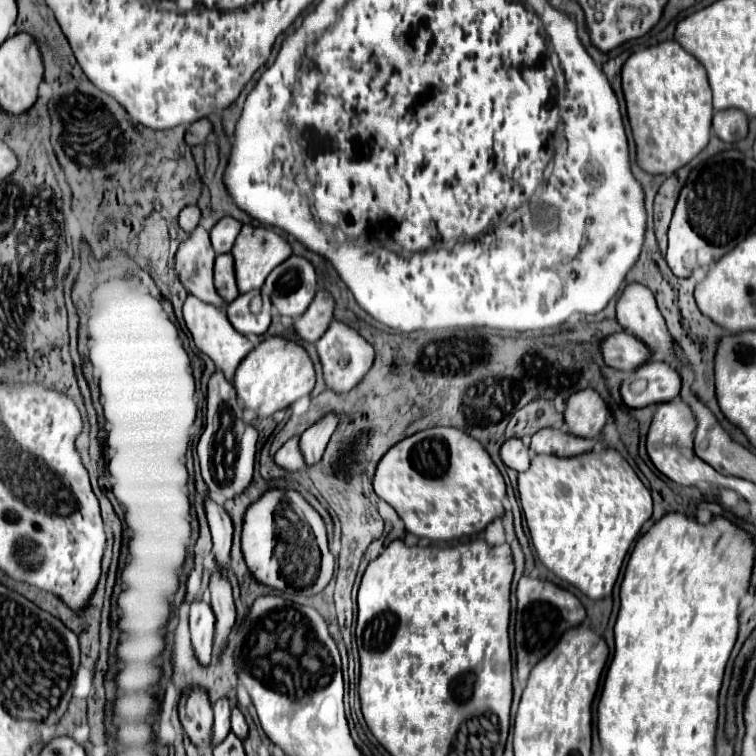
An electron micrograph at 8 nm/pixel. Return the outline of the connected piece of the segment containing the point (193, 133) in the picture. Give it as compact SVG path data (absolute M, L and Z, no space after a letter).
M199 119L193 125L189 125L187 135L185 135L185 141L189 145L203 145L207 141L207 137L209 137L211 131L213 131L211 121L209 119Z

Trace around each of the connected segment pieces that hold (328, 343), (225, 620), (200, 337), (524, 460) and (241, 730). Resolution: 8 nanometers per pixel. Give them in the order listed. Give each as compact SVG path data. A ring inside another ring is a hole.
M331 321L325 335L315 345L317 345L321 365L323 365L325 383L335 393L353 389L363 379L363 375L369 371L369 367L373 365L373 357L375 357L373 345L365 337L361 337L353 327L345 325L343 321Z
M217 569L211 575L209 591L211 591L211 607L215 615L215 651L221 653L227 647L227 639L237 617L231 597L231 585L223 571Z
M189 295L185 305L183 305L183 319L187 323L187 329L197 345L197 349L201 353L205 353L207 357L213 359L215 367L225 375L227 381L233 381L233 375L235 375L235 369L239 367L239 363L245 359L245 355L255 347L249 339L245 339L239 331L233 329L233 325L229 323L227 315L223 309L219 307L213 307L209 303L203 303L199 301L197 297Z
M511 437L501 445L501 459L507 467L515 471L527 471L529 469L529 447L519 437Z
M233 707L233 711L231 711L231 731L239 737L239 739L247 739L247 735L249 735L249 727L247 727L247 721L245 721L245 717L243 717L243 713L237 709L237 707Z

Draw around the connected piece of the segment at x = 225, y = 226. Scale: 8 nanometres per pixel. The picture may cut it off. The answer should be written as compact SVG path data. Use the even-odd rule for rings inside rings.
M223 217L213 229L211 229L211 243L217 255L229 253L237 235L241 231L241 223L233 217Z

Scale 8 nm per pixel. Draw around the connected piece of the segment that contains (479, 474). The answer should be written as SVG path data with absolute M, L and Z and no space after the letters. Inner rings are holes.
M431 427L393 445L377 465L373 487L375 493L397 511L409 533L431 541L449 541L461 535L479 533L489 521L503 515L501 501L505 497L505 481L501 471L477 439L455 427Z

